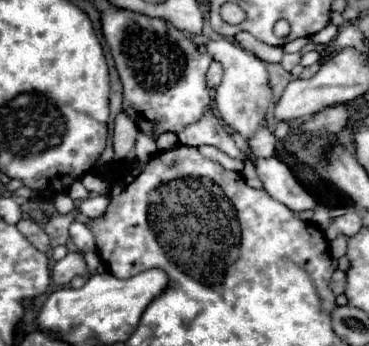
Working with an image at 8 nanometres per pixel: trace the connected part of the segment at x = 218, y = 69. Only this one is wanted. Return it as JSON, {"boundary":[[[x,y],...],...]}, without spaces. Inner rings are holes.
{"boundary":[[[212,61],[210,69],[208,69],[208,75],[206,75],[206,81],[208,81],[208,87],[218,87],[220,81],[222,81],[222,65],[218,61]]]}

